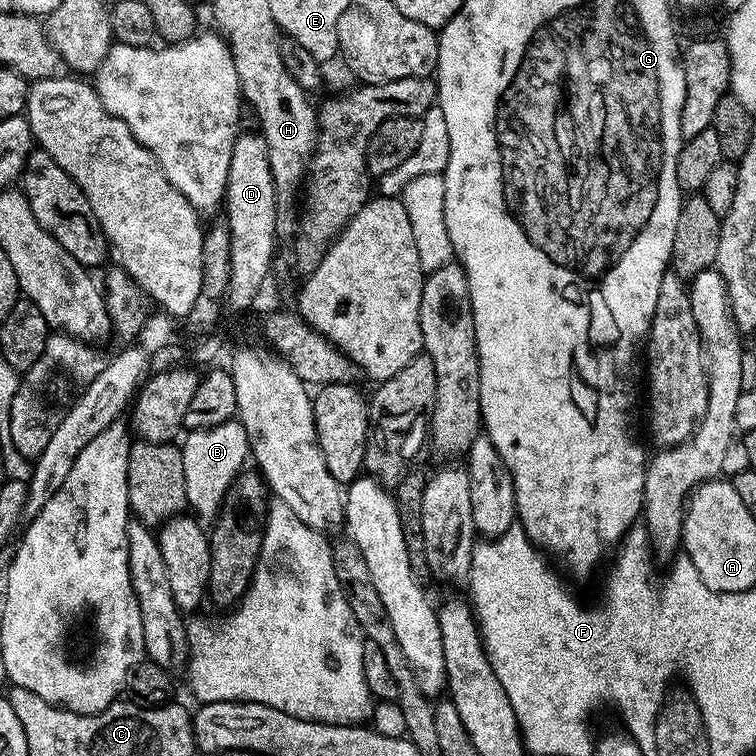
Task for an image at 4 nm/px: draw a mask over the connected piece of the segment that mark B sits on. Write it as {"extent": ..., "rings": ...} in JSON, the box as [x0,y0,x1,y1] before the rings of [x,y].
{"extent":[179,418,249,522],"rings":[[[233,418],[218,426],[197,428],[189,431],[187,435],[183,437],[184,444],[179,445],[182,454],[182,474],[186,474],[187,507],[201,521],[212,522],[224,506],[224,497],[227,496],[228,489],[245,467],[244,459],[249,459],[246,430],[239,419]]]}

